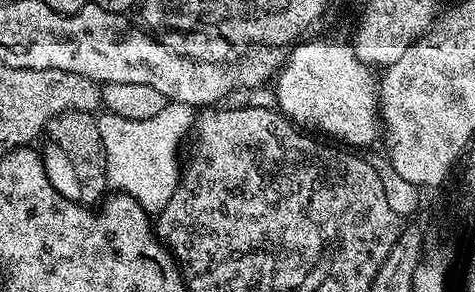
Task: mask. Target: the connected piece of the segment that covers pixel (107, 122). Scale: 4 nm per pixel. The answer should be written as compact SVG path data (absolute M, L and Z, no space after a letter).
M168 102L157 116L149 120L125 120L106 112L98 115L99 131L103 141L103 156L108 183L118 193L128 194L148 212L158 212L180 185L179 145L183 137L192 133L197 114L192 107L180 102Z

